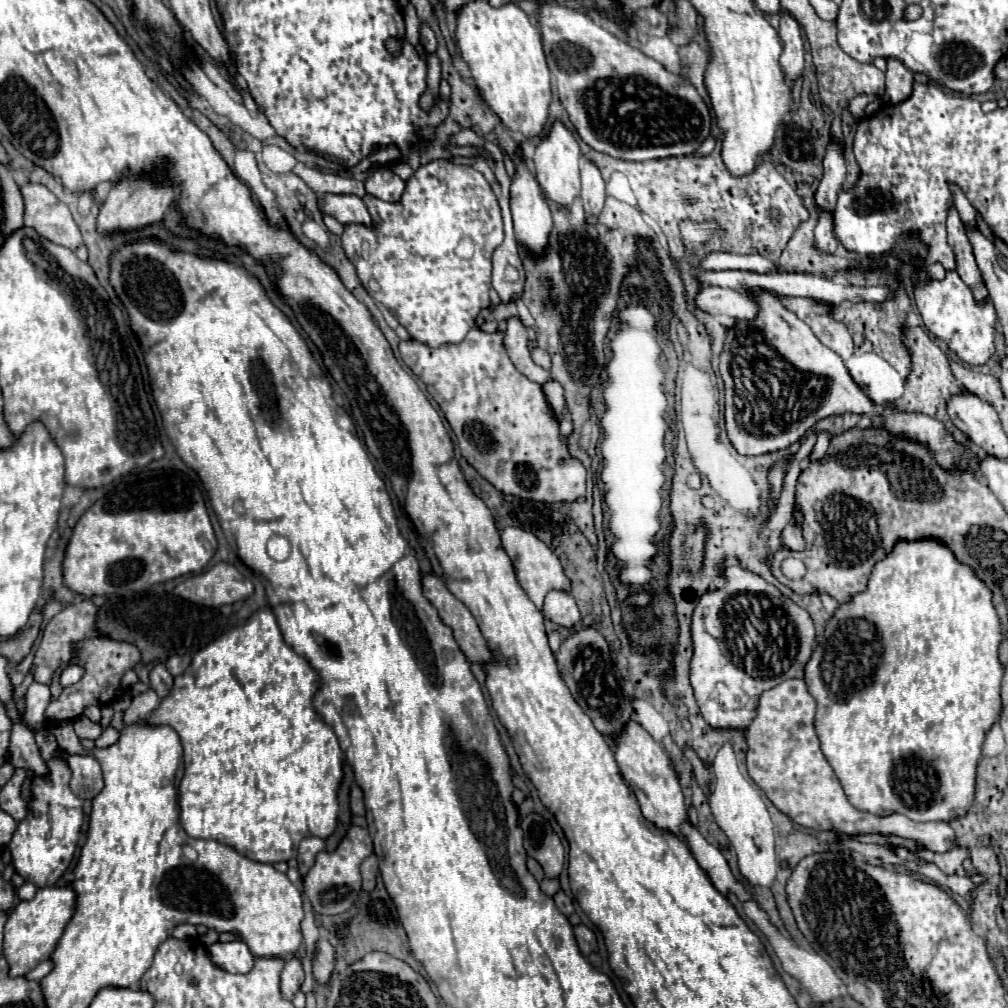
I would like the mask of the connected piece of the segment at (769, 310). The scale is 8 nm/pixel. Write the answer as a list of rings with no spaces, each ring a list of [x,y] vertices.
[[[762,288],[748,292],[756,296],[760,316],[756,316],[756,320],[738,320],[728,330],[720,354],[720,376],[726,396],[726,432],[738,454],[760,456],[784,450],[812,430],[818,420],[854,412],[872,416],[874,426],[882,426],[896,436],[906,436],[930,446],[942,468],[952,468],[956,458],[962,458],[968,470],[974,470],[978,456],[970,452],[968,444],[956,444],[942,422],[900,412],[888,404],[872,404],[852,382],[842,358],[824,346],[794,312],[788,312],[776,294]]]

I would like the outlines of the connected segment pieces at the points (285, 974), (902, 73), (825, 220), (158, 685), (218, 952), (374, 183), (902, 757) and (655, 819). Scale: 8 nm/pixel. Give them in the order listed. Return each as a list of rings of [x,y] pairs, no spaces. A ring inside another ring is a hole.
[[[292,956],[284,962],[284,968],[282,968],[282,974],[280,974],[280,992],[286,1000],[294,1000],[296,992],[300,990],[304,982],[304,970],[302,970],[302,962]]]
[[[888,60],[884,100],[888,104],[900,104],[900,100],[906,100],[912,94],[912,88],[914,88],[912,72],[902,62]]]
[[[820,212],[818,224],[814,228],[814,246],[818,252],[824,252],[824,254],[834,254],[840,246],[832,234],[832,214],[830,212]]]
[[[156,664],[156,666],[150,670],[150,686],[152,686],[152,690],[154,690],[160,698],[164,698],[164,696],[170,692],[172,682],[174,682],[174,678],[170,676],[170,672],[166,670],[164,664]]]
[[[216,942],[212,944],[210,948],[210,956],[212,956],[212,962],[220,968],[224,968],[226,972],[232,972],[232,974],[246,974],[252,970],[252,964],[254,964],[254,958],[248,950],[248,946],[244,942],[228,942],[228,944],[222,944],[222,942]]]
[[[380,168],[366,180],[366,192],[380,200],[396,202],[404,192],[404,180],[390,168]]]
[[[916,540],[916,542],[898,542],[894,550],[874,566],[872,576],[868,580],[868,588],[856,594],[850,602],[838,606],[836,614],[830,618],[826,626],[824,642],[822,642],[822,660],[808,662],[806,666],[806,686],[808,692],[816,698],[816,716],[814,728],[820,738],[822,752],[836,776],[842,782],[842,788],[850,800],[850,804],[862,812],[870,812],[876,816],[890,816],[892,812],[904,814],[916,822],[952,822],[954,818],[966,816],[972,806],[976,792],[976,766],[982,754],[984,734],[990,730],[994,722],[1000,718],[1000,682],[1004,676],[1004,666],[998,660],[998,646],[1002,642],[1000,636],[1000,620],[992,606],[992,592],[986,584],[974,574],[974,570],[966,564],[960,564],[954,554],[938,540]]]
[[[628,720],[628,728],[624,728],[624,736],[620,736],[620,744],[616,744],[614,748],[614,756],[624,780],[636,794],[644,818],[662,830],[678,834],[678,826],[688,820],[688,810],[684,806],[684,796],[680,790],[678,776],[672,768],[672,760],[662,750],[662,746],[654,742],[652,736],[638,722]]]

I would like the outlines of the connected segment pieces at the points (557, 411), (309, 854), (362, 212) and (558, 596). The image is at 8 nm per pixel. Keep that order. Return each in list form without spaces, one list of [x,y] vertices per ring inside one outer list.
[[[550,380],[542,388],[544,388],[544,396],[546,396],[546,400],[548,400],[550,408],[552,408],[552,418],[560,422],[560,418],[566,412],[566,402],[564,402],[564,390],[562,390],[562,386],[558,382]]]
[[[304,838],[298,846],[298,872],[300,872],[300,880],[304,880],[304,876],[308,874],[308,870],[314,864],[314,858],[318,852],[324,850],[324,840],[322,838]]]
[[[324,194],[318,208],[322,214],[334,216],[340,224],[372,224],[364,202],[354,194]]]
[[[552,590],[544,598],[544,608],[542,614],[546,620],[558,624],[558,626],[574,626],[580,620],[580,612],[576,606],[576,600],[570,596],[570,592],[560,592]]]

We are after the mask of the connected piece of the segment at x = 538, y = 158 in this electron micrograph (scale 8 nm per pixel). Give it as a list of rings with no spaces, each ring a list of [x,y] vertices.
[[[554,122],[550,134],[542,138],[542,142],[536,146],[532,160],[534,160],[536,182],[540,184],[540,190],[544,192],[546,200],[558,208],[570,208],[574,198],[580,194],[580,172],[578,172],[580,148],[574,134],[568,128],[564,128],[560,122]]]

